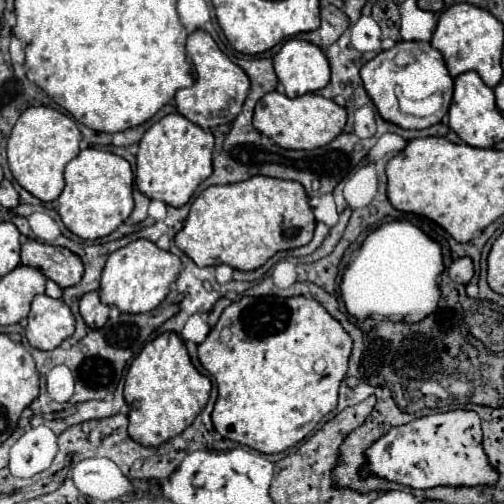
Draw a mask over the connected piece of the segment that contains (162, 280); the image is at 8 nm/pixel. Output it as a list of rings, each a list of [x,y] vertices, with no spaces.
[[[138,238],[108,256],[98,290],[100,302],[116,306],[120,312],[130,312],[130,314],[150,312],[166,298],[170,284],[178,278],[180,270],[182,262],[178,256],[174,256],[168,250],[160,250],[154,242],[146,238]]]

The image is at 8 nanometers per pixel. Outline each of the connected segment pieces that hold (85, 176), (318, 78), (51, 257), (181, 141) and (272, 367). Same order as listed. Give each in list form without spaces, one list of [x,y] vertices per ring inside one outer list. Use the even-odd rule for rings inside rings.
[[[84,148],[64,170],[66,188],[58,198],[58,214],[64,226],[82,240],[96,240],[114,232],[134,208],[134,173],[130,164],[110,152]]]
[[[286,40],[274,56],[274,70],[288,98],[318,92],[330,82],[330,66],[324,52],[306,40]]]
[[[26,240],[22,246],[22,264],[42,270],[42,274],[54,280],[60,288],[70,288],[80,282],[84,274],[82,260],[60,246],[50,246],[38,240]]]
[[[168,114],[152,124],[142,140],[136,154],[136,186],[142,194],[152,200],[162,200],[168,206],[184,206],[194,190],[212,174],[212,148],[214,136],[200,126],[186,120],[182,114]]]
[[[244,296],[240,298],[238,302],[232,302],[222,314],[220,314],[220,320],[216,322],[216,326],[210,330],[210,334],[206,336],[206,340],[202,344],[198,344],[198,360],[200,364],[204,366],[204,370],[208,370],[216,384],[218,384],[218,400],[214,404],[214,410],[212,410],[212,424],[214,424],[214,430],[224,436],[226,440],[232,440],[236,444],[244,444],[244,446],[250,446],[262,454],[278,454],[278,452],[284,452],[286,448],[294,446],[296,442],[300,442],[302,438],[306,438],[314,428],[316,424],[322,420],[322,416],[326,416],[328,412],[332,412],[336,408],[336,402],[338,402],[338,386],[340,382],[344,380],[346,376],[346,370],[348,370],[348,356],[350,356],[350,350],[352,350],[352,338],[346,334],[346,330],[342,330],[340,322],[334,320],[326,308],[314,300],[314,298],[306,298],[306,296],[292,296],[292,298],[276,298],[276,296],[266,296],[266,298],[250,298],[250,296]],[[224,328],[230,328],[232,336],[228,342],[220,342],[220,332]]]

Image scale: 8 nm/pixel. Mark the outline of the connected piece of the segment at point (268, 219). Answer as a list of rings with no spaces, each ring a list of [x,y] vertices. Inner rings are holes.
[[[252,176],[236,184],[210,186],[202,194],[198,194],[198,198],[192,202],[184,228],[176,234],[174,240],[176,240],[176,246],[184,254],[188,254],[198,266],[228,264],[236,270],[256,270],[276,252],[308,244],[312,240],[314,226],[316,226],[316,220],[308,204],[306,190],[300,182],[278,180],[268,176]]]

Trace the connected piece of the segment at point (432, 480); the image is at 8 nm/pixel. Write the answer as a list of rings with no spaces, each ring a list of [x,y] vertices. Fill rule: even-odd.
[[[452,410],[416,418],[404,426],[390,428],[364,450],[362,478],[378,476],[390,482],[428,490],[436,486],[494,486],[498,472],[482,448],[480,418],[472,410]]]

